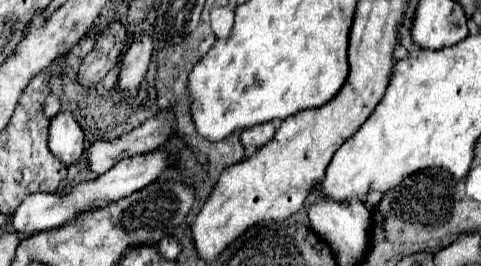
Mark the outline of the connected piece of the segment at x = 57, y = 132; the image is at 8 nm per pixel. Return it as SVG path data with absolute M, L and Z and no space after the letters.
M62 111L50 125L50 151L66 165L74 165L84 153L84 133L70 111Z

